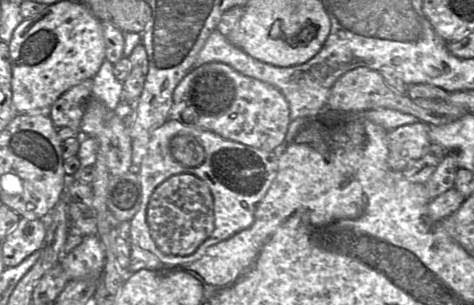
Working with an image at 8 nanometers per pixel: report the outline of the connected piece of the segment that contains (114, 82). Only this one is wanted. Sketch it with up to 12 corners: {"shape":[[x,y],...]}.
{"shape":[[105,60],[93,78],[92,97],[116,110],[123,82]]}

